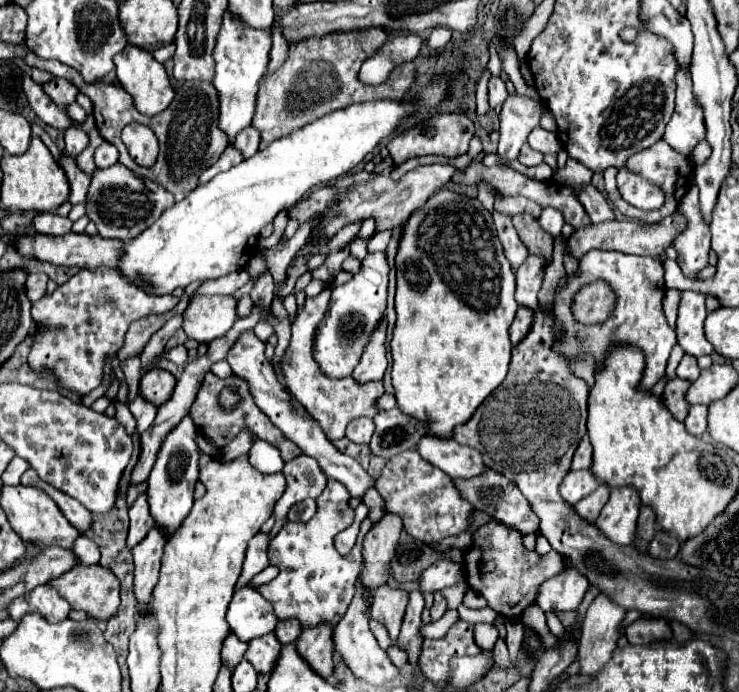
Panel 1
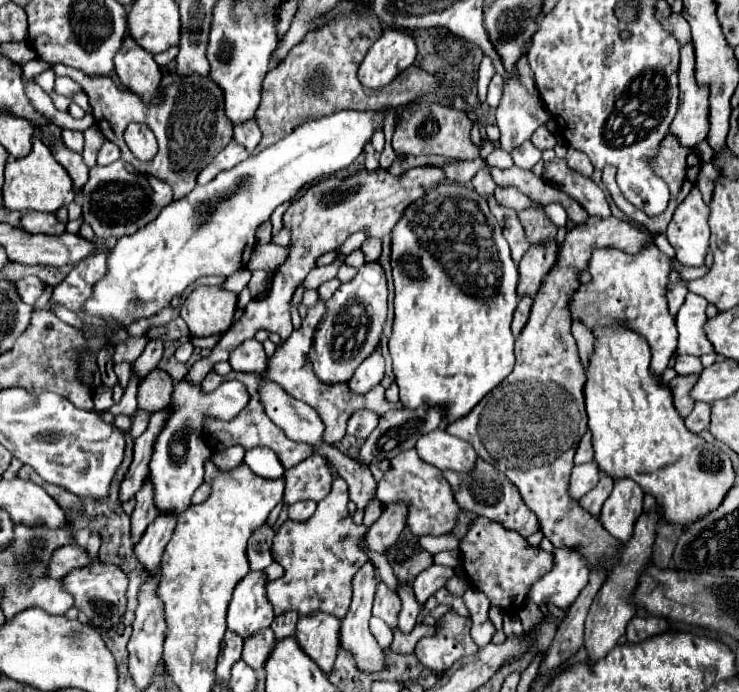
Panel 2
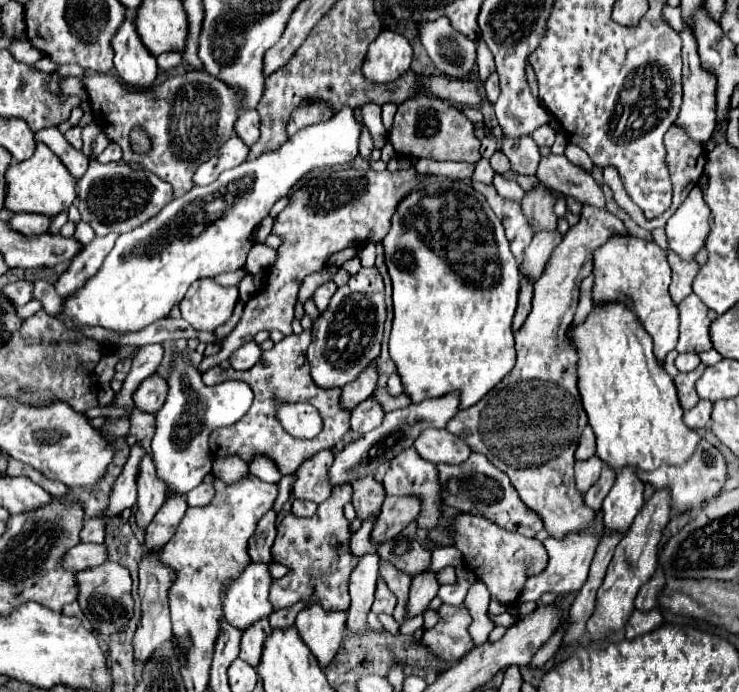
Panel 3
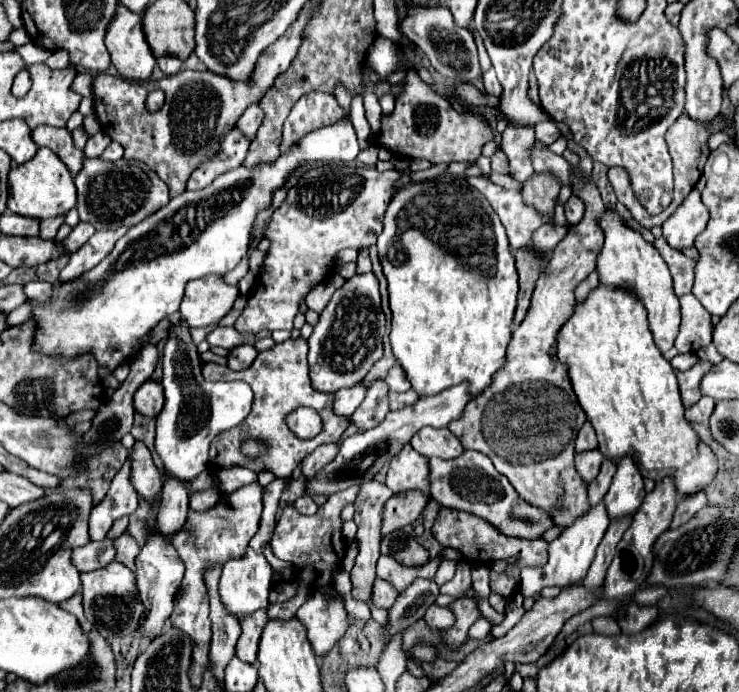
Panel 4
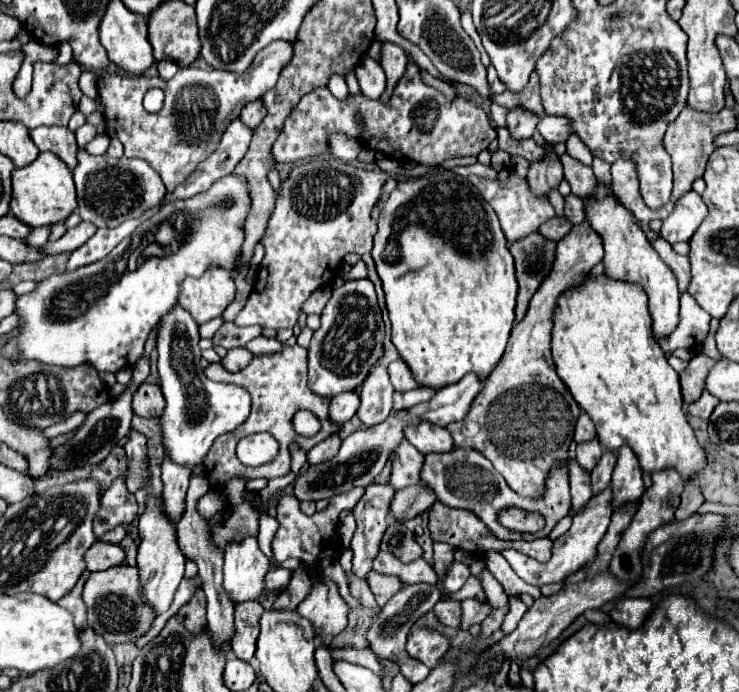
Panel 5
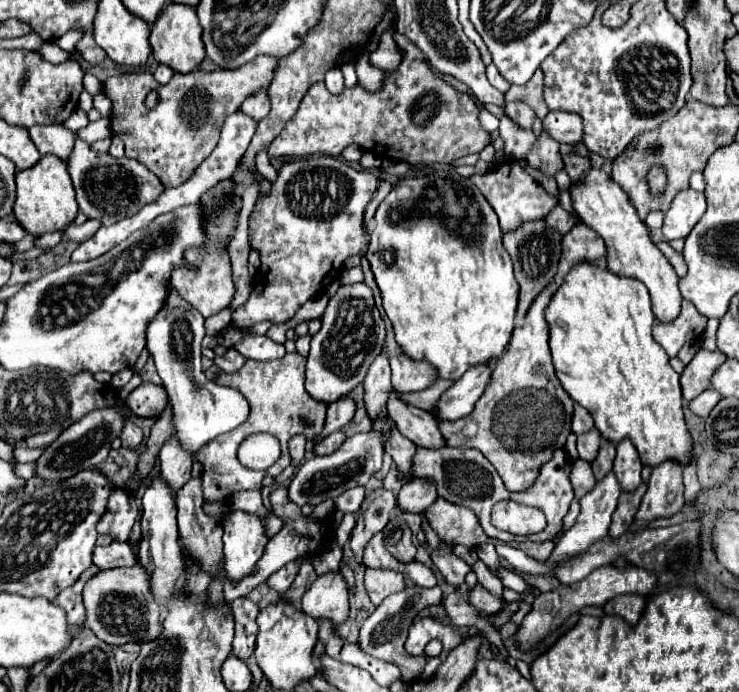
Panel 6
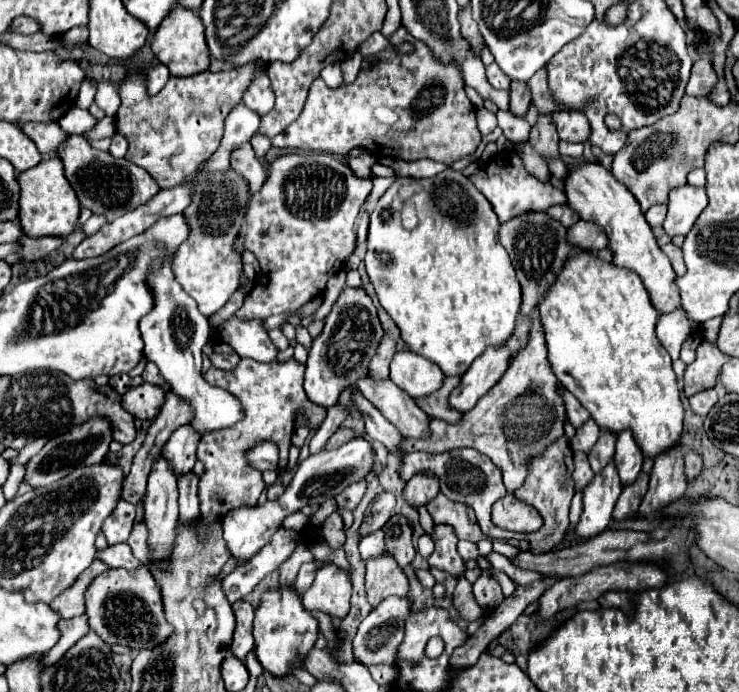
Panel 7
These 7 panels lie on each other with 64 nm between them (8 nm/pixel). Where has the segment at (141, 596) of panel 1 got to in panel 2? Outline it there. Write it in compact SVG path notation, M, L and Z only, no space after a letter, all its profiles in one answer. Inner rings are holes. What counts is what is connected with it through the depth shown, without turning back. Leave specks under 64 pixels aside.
M158 514L158 518L154 520L154 524L150 524L150 528L146 528L144 536L136 544L136 548L134 548L136 556L138 556L140 564L144 566L144 570L148 574L154 574L156 568L160 566L162 552L164 552L166 544L170 542L172 532L176 528L176 518L178 516Z

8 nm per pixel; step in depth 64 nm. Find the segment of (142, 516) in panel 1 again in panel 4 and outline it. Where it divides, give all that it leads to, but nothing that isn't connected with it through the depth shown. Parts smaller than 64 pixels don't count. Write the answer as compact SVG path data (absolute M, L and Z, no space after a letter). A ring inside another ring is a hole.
M136 440L128 460L130 460L130 484L140 496L152 500L162 490L162 474L154 466L150 450L140 440Z

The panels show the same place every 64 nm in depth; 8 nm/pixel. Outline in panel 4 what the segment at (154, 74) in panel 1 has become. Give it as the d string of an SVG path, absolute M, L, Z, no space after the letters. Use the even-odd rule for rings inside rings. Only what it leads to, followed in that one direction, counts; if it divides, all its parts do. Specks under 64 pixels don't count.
M118 2L118 12L106 28L104 44L110 52L110 60L126 80L148 80L156 66L156 58L144 38L142 16L126 10Z

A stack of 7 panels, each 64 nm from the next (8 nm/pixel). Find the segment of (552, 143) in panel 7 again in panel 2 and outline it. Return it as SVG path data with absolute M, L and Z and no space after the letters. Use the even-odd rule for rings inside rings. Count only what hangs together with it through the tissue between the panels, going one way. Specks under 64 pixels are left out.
M526 208L526 210L518 212L518 216L520 216L520 222L522 222L522 226L524 226L526 238L528 238L532 244L556 236L556 230L558 230L558 228L548 220L544 208Z

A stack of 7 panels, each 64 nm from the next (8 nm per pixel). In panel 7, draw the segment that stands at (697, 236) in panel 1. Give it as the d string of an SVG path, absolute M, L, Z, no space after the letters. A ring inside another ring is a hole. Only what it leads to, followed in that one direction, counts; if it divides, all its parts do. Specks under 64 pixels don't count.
M684 184L682 188L672 188L668 196L668 216L664 222L664 230L670 236L686 236L706 204L708 198L704 188L696 188L690 184Z

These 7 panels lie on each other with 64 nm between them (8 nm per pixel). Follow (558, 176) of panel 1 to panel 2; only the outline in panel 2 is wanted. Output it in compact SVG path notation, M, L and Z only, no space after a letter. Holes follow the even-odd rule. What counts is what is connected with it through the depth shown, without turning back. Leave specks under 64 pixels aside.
M568 148L566 159L568 166L570 166L572 170L580 172L582 176L590 176L592 170L594 170L594 166L590 164L590 160L586 158L586 155L573 148Z

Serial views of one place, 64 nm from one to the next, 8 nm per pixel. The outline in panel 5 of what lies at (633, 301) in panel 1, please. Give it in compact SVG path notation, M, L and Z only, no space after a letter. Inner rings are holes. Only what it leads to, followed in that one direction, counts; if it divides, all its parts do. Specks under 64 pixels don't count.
M596 184L596 192L584 200L586 220L590 226L600 234L604 242L604 266L606 276L624 280L624 282L636 282L640 284L650 300L650 316L652 316L652 330L654 336L668 336L678 326L678 310L680 310L680 290L674 272L660 260L658 252L648 242L642 228L636 224L634 214L620 204L618 196L602 184Z

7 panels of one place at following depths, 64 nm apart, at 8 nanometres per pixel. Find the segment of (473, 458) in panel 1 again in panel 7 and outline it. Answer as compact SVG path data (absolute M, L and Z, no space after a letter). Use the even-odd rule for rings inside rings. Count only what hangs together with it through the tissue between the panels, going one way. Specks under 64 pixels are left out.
M364 376L356 382L356 386L364 398L370 400L382 412L382 416L386 416L386 420L400 430L402 436L426 438L430 434L430 416L426 416L426 412L416 406L414 398L406 396L406 392L402 392L390 378L374 380Z

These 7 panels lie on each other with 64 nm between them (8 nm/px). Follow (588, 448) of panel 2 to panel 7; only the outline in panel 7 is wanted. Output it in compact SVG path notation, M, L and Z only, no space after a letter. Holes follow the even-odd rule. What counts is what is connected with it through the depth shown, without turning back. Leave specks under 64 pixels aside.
M560 388L560 396L562 396L564 404L566 404L566 416L568 416L568 420L572 422L572 426L574 426L574 428L582 426L582 424L590 418L590 412L588 412L566 388Z

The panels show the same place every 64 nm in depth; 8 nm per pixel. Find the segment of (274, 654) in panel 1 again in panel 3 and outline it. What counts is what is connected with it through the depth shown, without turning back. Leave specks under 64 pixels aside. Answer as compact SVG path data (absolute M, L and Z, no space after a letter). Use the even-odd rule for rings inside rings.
M258 620L258 624L250 624L250 628L246 628L246 632L242 634L242 642L240 642L240 658L244 662L248 662L254 668L260 664L264 640L270 634L270 630L272 628L268 620Z

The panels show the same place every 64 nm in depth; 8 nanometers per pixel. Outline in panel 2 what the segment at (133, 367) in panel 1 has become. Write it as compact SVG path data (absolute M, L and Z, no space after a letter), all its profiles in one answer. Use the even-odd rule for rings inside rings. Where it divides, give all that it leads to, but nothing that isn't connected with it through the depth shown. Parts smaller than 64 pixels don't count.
M132 376L130 378L130 384L128 384L128 388L124 390L124 396L122 396L122 400L120 400L120 404L114 404L108 412L112 414L112 416L118 416L118 414L124 414L124 416L132 416L134 412L136 412L136 390L138 390L138 382L140 382L140 378L136 378L136 376Z

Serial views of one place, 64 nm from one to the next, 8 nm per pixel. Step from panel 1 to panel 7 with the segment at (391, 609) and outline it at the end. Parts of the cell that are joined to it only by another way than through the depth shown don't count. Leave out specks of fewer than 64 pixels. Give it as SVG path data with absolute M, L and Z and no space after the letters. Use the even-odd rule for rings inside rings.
M378 556L366 562L368 602L376 608L386 596L408 596L410 584L394 556Z

